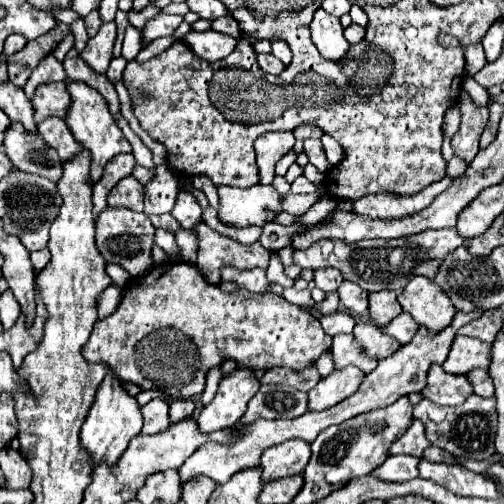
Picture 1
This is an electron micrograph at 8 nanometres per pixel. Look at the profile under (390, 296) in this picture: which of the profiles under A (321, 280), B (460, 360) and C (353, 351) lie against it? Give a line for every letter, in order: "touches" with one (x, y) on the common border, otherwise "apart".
A: apart
B: apart
C: apart

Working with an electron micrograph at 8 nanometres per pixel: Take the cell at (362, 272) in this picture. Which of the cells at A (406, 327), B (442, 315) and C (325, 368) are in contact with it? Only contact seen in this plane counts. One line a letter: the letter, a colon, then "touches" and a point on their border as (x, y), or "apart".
A: apart
B: touches (414, 277)
C: apart

